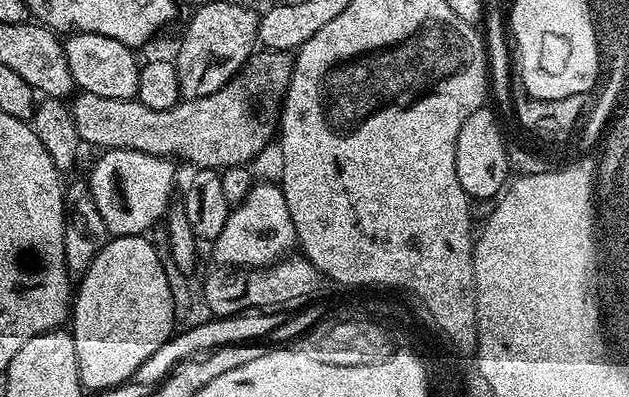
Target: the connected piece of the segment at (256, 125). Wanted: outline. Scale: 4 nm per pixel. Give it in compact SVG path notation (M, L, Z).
M263 49L252 55L237 75L221 89L217 89L217 93L209 93L209 97L183 99L177 106L169 109L149 109L149 105L139 102L138 98L97 97L97 93L88 91L79 91L70 100L69 106L82 142L87 145L92 143L93 146L99 147L98 149L128 147L150 155L174 157L176 160L184 159L185 162L192 163L190 166L195 169L201 167L224 169L247 165L257 157L267 143L272 142L276 134L276 108L282 104L287 86L291 84L292 66L293 59L288 52Z

